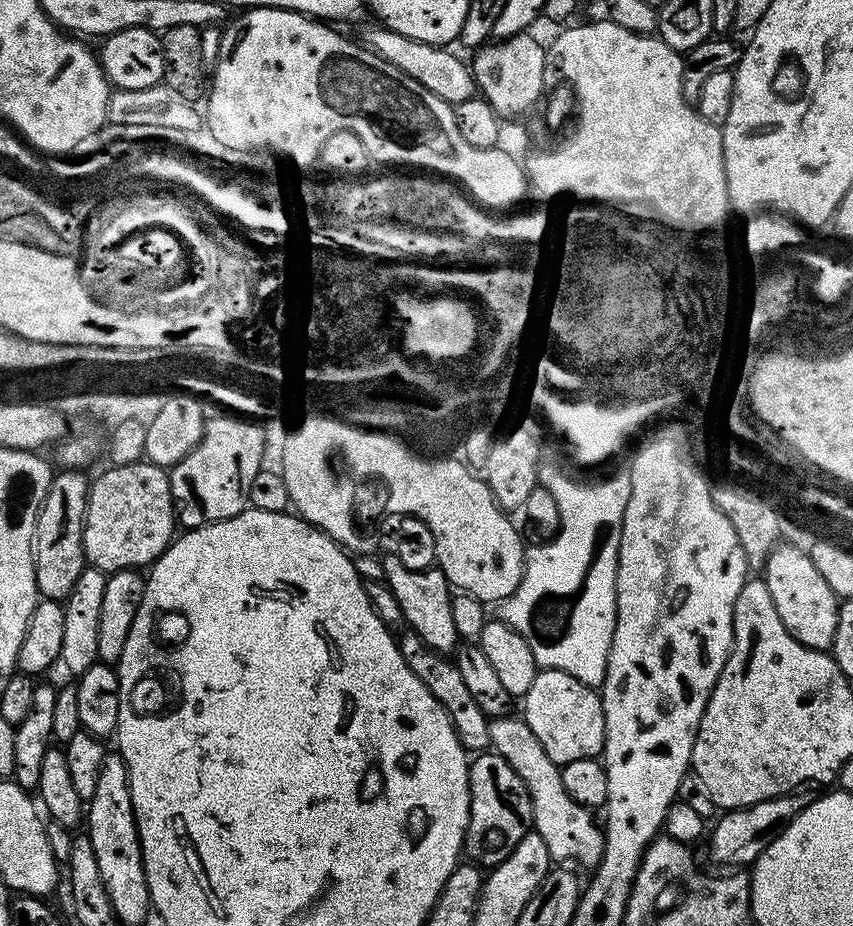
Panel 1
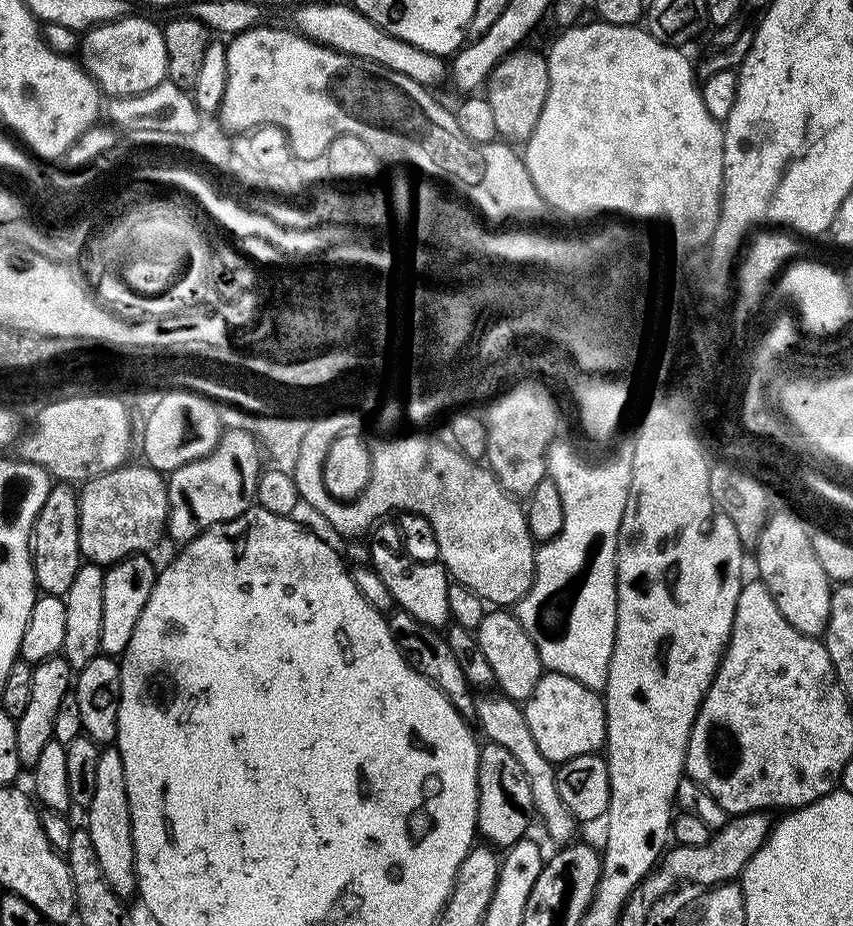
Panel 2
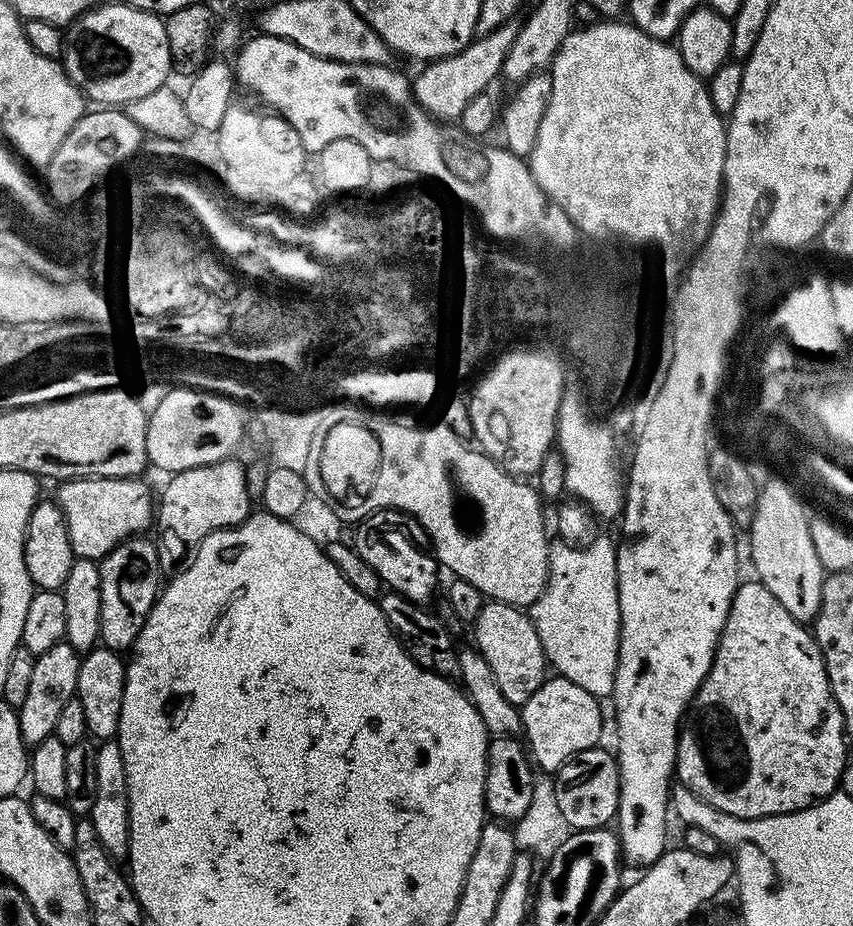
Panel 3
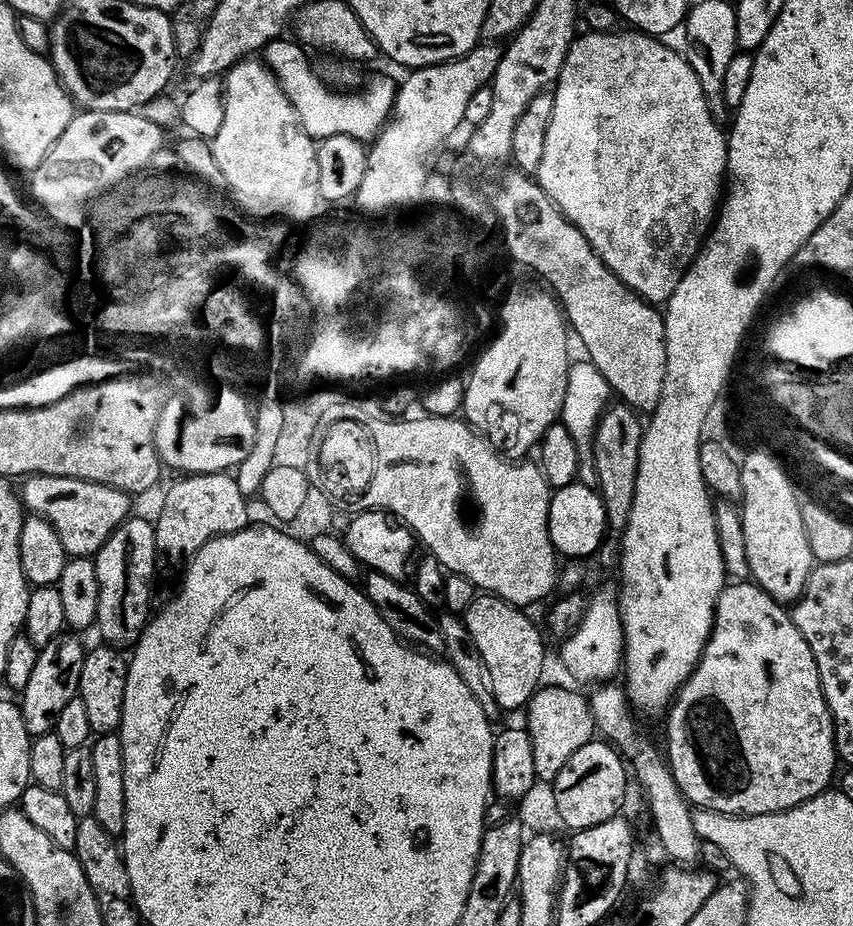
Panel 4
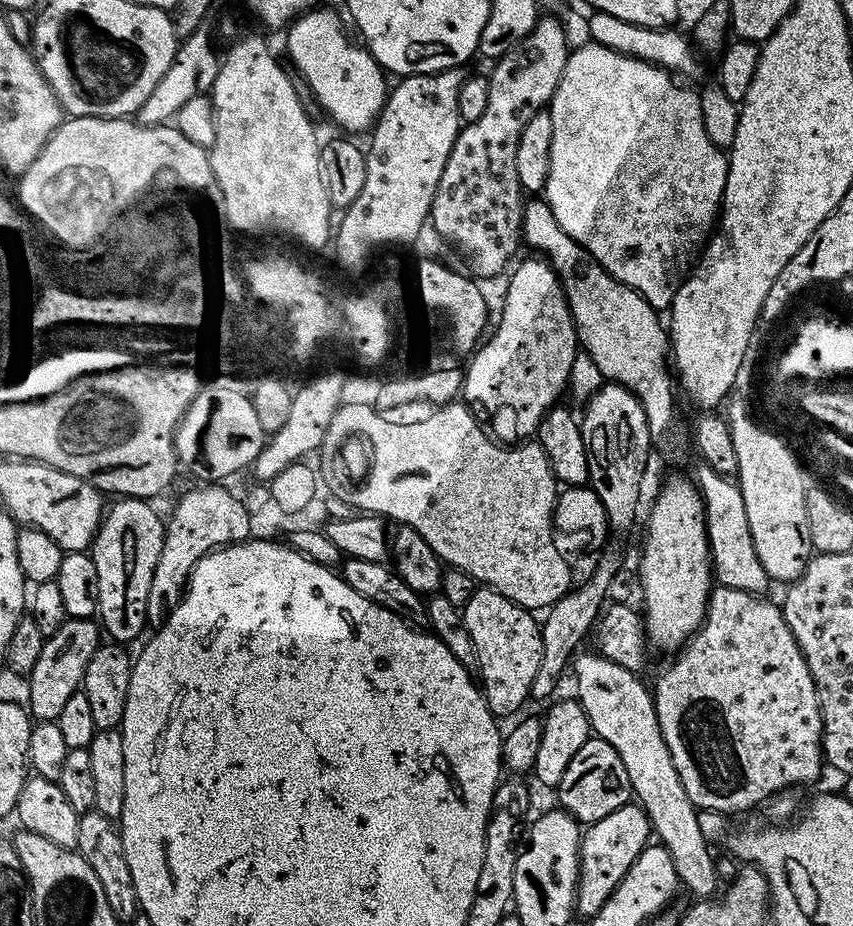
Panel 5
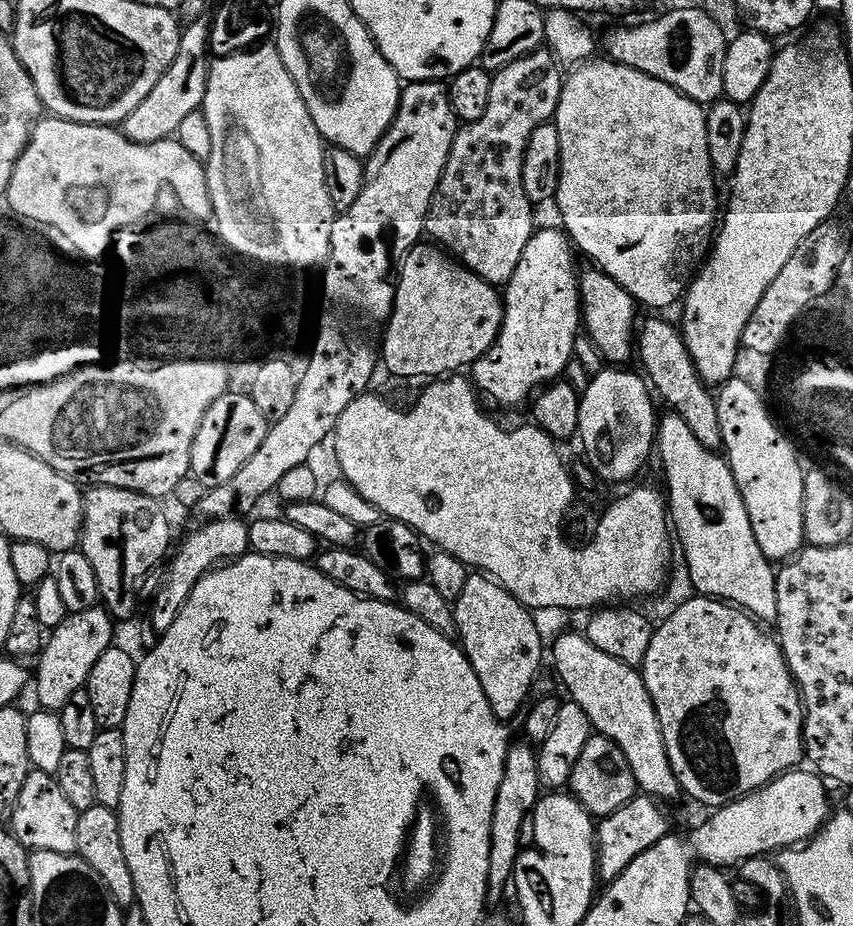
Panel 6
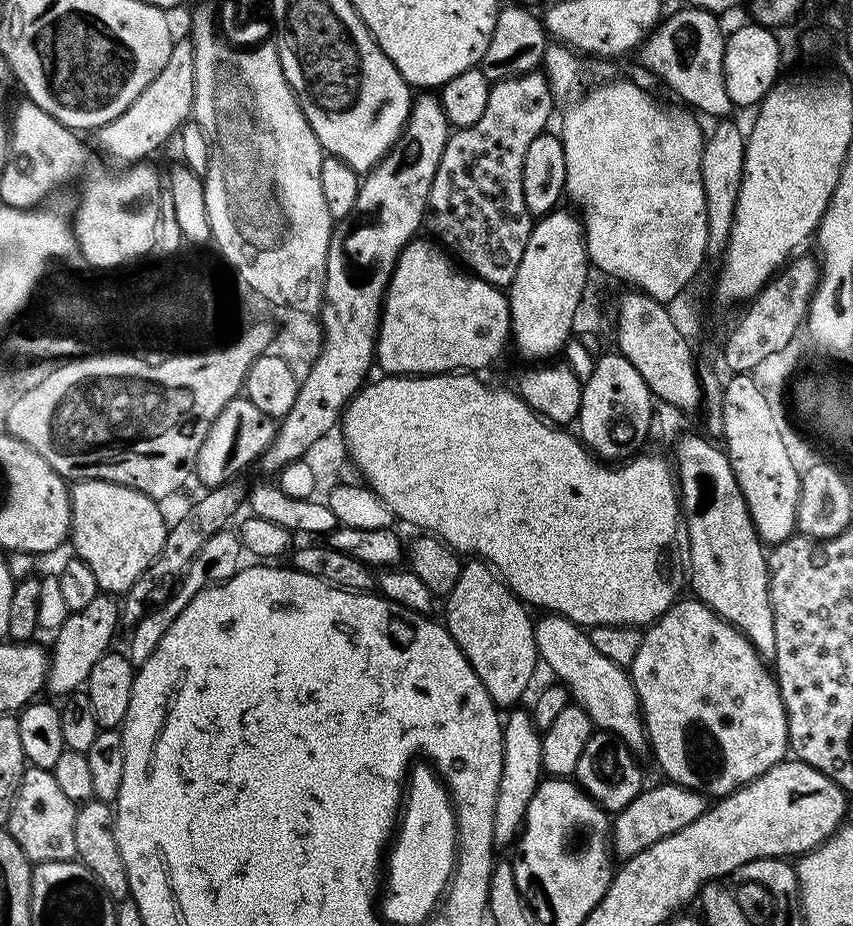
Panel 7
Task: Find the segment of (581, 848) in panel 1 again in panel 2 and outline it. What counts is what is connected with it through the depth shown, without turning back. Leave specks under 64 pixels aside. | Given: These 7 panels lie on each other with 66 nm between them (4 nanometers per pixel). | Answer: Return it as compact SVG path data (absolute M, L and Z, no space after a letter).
M495 694L496 696L476 696L476 715L475 723L480 723L479 731L484 731L483 739L490 744L497 744L506 750L510 750L510 754L514 754L514 758L522 765L522 771L526 774L526 778L530 782L530 794L534 794L534 802L532 803L535 815L538 820L544 823L544 828L548 831L548 836L552 840L564 840L560 842L568 842L573 839L572 831L578 828L577 821L573 820L571 814L566 810L566 806L562 802L562 798L558 798L558 786L556 785L556 768L546 758L542 758L542 754L538 750L538 746L534 746L534 738L530 735L530 726L526 726L526 718L524 717L523 707L517 701L511 700L509 696L503 694Z

